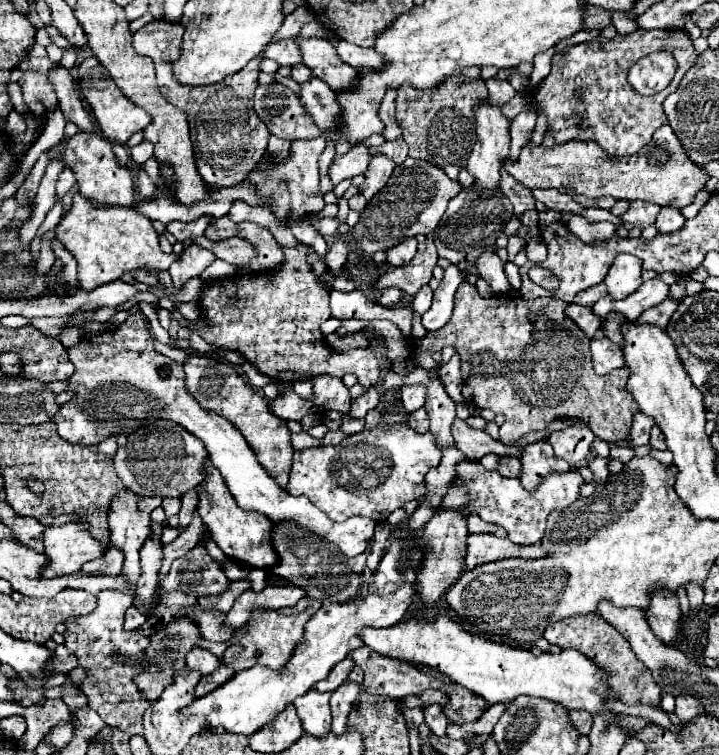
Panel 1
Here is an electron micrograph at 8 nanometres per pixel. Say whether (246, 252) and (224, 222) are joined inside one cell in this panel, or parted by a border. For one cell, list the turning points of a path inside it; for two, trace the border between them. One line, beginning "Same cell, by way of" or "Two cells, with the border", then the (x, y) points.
Two cells, with the border (204, 235), (207, 238), (216, 241), (227, 240), (238, 235)

